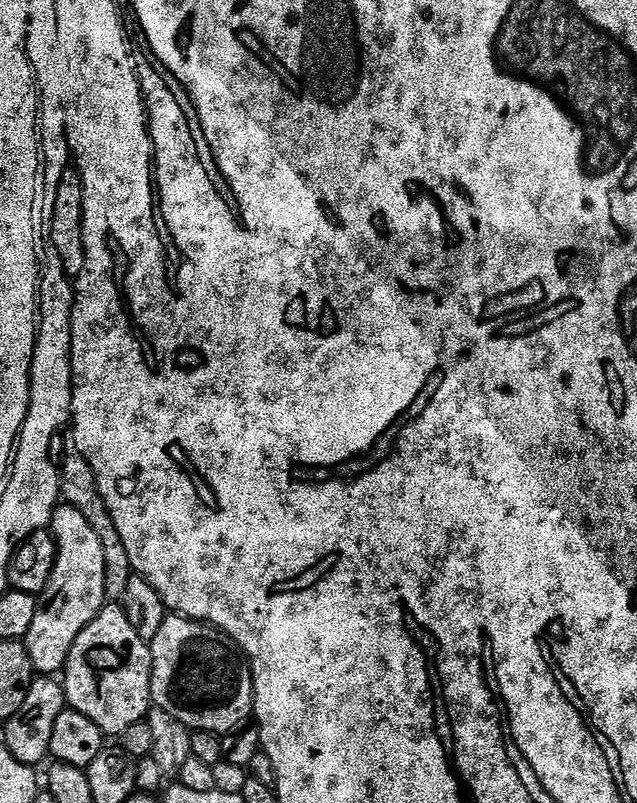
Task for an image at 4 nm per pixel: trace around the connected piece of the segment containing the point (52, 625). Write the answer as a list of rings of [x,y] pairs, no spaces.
[[[67,502],[57,504],[52,511],[50,531],[56,540],[54,570],[50,574],[50,582],[39,593],[30,634],[23,639],[28,647],[30,662],[44,678],[63,673],[64,663],[70,658],[70,650],[74,646],[74,638],[78,638],[78,634],[82,634],[90,622],[94,622],[106,603],[106,558],[102,554],[102,542],[98,542],[98,534],[94,534],[94,526],[86,522],[82,510]]]

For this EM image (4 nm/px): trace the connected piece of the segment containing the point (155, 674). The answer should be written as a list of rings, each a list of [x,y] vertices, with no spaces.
[[[179,614],[165,615],[158,634],[150,641],[152,650],[152,702],[155,707],[174,714],[192,732],[214,732],[223,738],[249,723],[253,715],[254,682],[252,665],[247,656],[232,641],[232,637],[203,624],[200,620],[189,620]]]

